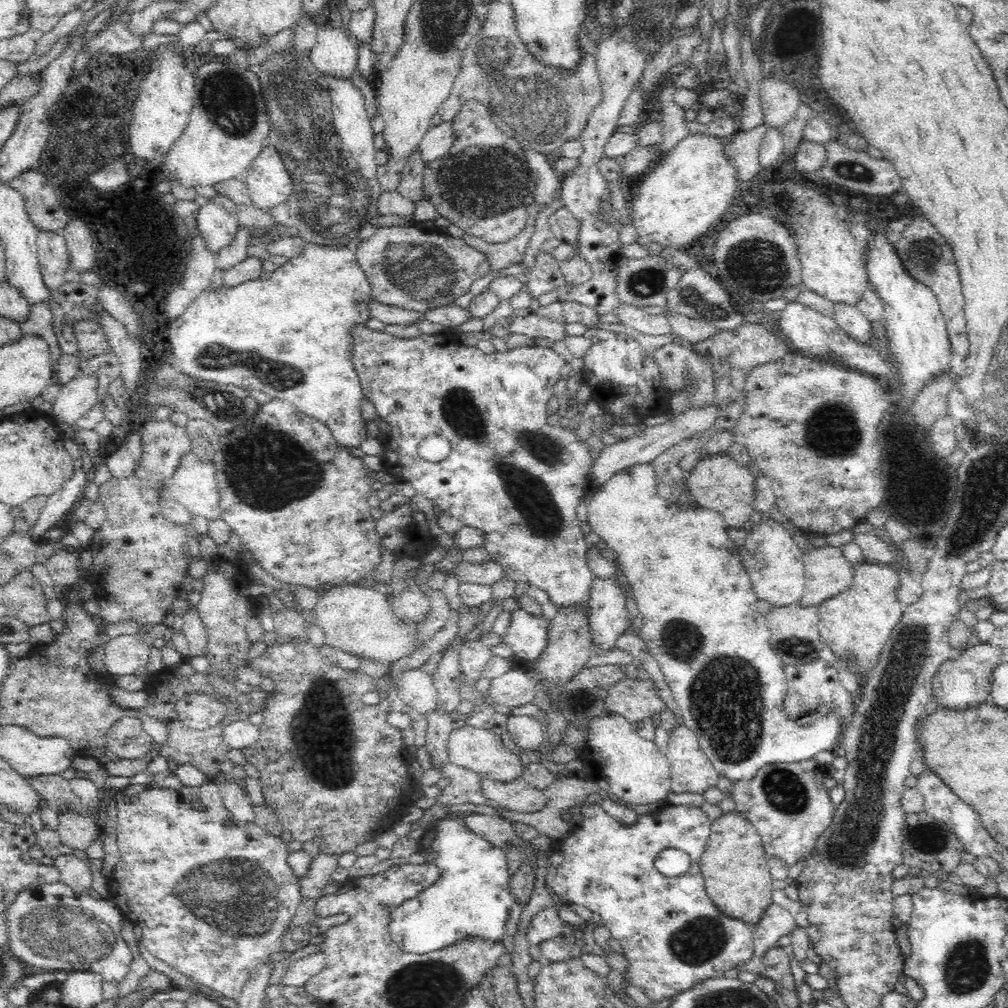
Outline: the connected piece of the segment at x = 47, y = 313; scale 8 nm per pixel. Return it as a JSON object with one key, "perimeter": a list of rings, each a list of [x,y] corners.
{"perimeter":[[[44,302],[34,303],[30,307],[28,316],[21,322],[22,334],[36,335],[44,338],[48,347],[50,347],[50,361],[52,361],[52,384],[57,384],[55,372],[57,371],[57,362],[61,357],[62,351],[57,341],[53,329],[53,314],[48,304]]]}

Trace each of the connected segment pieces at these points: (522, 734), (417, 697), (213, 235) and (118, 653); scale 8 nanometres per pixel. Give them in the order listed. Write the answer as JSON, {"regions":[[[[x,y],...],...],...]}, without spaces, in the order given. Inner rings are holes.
{"regions":[[[[508,715],[506,728],[520,749],[532,752],[546,741],[547,733],[542,721],[527,715]]],[[[421,668],[402,673],[395,697],[425,716],[437,703],[437,689],[433,684],[433,676],[426,674]]],[[[216,194],[197,212],[198,233],[212,252],[228,246],[240,229],[236,204],[222,194]]],[[[140,635],[118,636],[111,639],[104,647],[104,663],[108,673],[117,676],[136,675],[140,666],[146,666],[153,646],[148,646]]]]}

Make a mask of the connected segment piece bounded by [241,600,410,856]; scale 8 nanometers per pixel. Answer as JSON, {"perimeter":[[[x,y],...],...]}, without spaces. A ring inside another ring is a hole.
{"perimeter":[[[296,600],[297,606],[292,609],[285,609],[273,613],[274,620],[274,632],[277,635],[276,643],[274,646],[266,648],[266,652],[258,658],[254,657],[249,662],[249,666],[259,673],[262,678],[269,678],[274,681],[275,688],[272,693],[269,694],[266,700],[266,705],[262,709],[263,722],[259,724],[259,735],[253,744],[248,748],[242,748],[242,754],[246,757],[246,761],[252,766],[256,767],[258,771],[259,784],[261,785],[261,793],[265,804],[269,804],[271,812],[277,816],[279,823],[282,824],[283,830],[286,830],[292,834],[291,840],[299,840],[300,842],[306,842],[313,839],[315,836],[324,836],[323,841],[319,844],[319,852],[324,854],[341,855],[345,852],[354,851],[356,846],[363,842],[374,841],[375,836],[382,831],[391,830],[396,821],[400,819],[400,810],[403,806],[410,803],[409,796],[406,794],[408,788],[404,788],[404,782],[406,778],[410,778],[408,773],[408,766],[404,762],[404,742],[402,736],[402,730],[398,727],[391,726],[386,717],[391,712],[392,699],[388,695],[389,684],[386,677],[371,678],[368,674],[364,674],[362,671],[350,671],[344,670],[330,664],[325,657],[321,654],[320,647],[314,647],[310,645],[308,641],[308,635],[306,633],[306,622],[301,616],[301,606]],[[368,692],[378,693],[380,696],[380,702],[374,705],[366,705],[362,702],[362,697]],[[266,748],[276,749],[280,753],[278,760],[268,760],[265,756]]]}

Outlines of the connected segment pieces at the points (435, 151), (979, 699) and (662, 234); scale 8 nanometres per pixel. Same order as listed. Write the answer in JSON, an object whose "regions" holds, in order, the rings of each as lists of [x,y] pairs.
{"regions":[[[[448,121],[434,126],[426,132],[426,136],[420,142],[419,150],[425,165],[432,164],[434,160],[440,160],[442,156],[446,156],[450,152],[453,144],[454,136],[452,130],[452,122]]],[[[990,642],[967,647],[960,655],[953,656],[938,668],[933,679],[933,698],[938,706],[952,710],[966,710],[987,702],[992,691],[993,671],[1003,662],[1003,650]]],[[[688,134],[672,151],[666,155],[659,164],[650,169],[646,173],[646,178],[642,184],[640,184],[640,192],[636,194],[633,201],[629,204],[629,219],[632,220],[631,224],[636,228],[638,233],[637,242],[642,244],[646,249],[652,242],[658,242],[663,248],[677,248],[678,250],[686,250],[686,248],[692,245],[694,240],[698,240],[704,232],[708,232],[712,228],[714,222],[720,222],[722,215],[726,213],[726,208],[730,206],[732,200],[738,200],[736,196],[739,196],[743,191],[744,186],[738,181],[738,171],[730,165],[730,161],[724,157],[724,148],[728,141],[722,140],[720,137],[700,135],[700,134]]]]}

